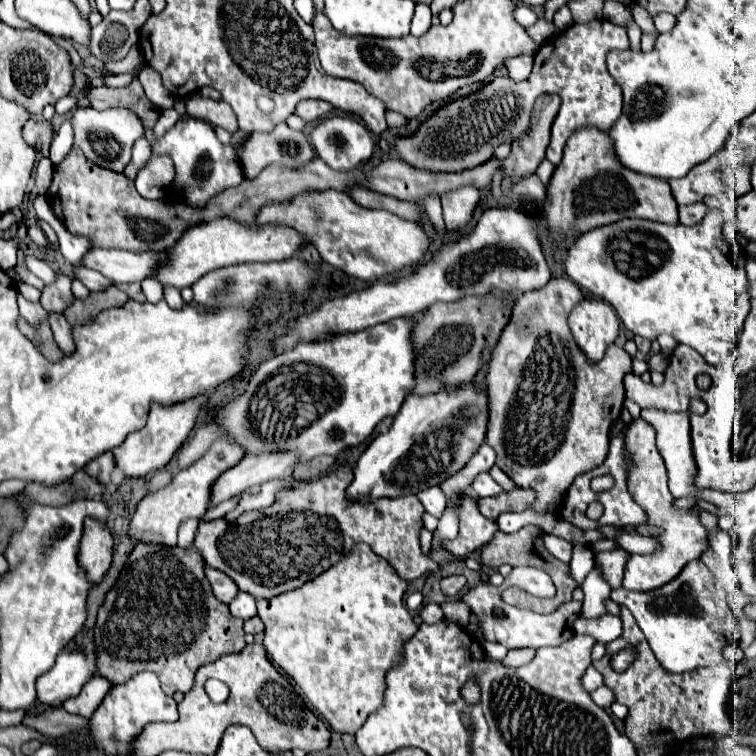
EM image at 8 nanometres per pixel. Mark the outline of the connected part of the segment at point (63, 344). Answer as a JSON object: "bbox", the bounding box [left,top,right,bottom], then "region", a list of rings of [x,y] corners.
{"bbox":[50,314,74,356],"region":[[[52,314],[50,328],[54,332],[54,340],[58,342],[60,350],[64,352],[65,356],[70,356],[74,352],[74,342],[72,342],[72,334],[70,334],[70,324],[66,322],[64,314]]]}

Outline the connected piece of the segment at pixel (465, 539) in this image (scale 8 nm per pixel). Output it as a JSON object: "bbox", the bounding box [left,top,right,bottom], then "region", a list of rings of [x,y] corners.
{"bbox":[444,494,496,556],"region":[[[468,494],[464,500],[460,500],[460,532],[456,540],[446,542],[444,548],[456,556],[466,556],[468,552],[474,552],[480,546],[488,544],[496,530],[496,522],[484,518],[476,508],[474,496]]]}

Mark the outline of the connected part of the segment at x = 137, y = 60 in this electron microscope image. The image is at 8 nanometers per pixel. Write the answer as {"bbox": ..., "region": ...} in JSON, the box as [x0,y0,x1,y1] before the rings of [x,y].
{"bbox":[108,44,144,74],"region":[[[136,44],[136,46],[130,48],[130,52],[128,52],[128,56],[126,56],[124,60],[108,64],[108,70],[114,72],[114,74],[132,74],[132,72],[136,72],[136,68],[138,68],[142,62],[144,62],[144,58],[142,58],[142,52],[140,52],[140,48],[138,48],[138,44]]]}

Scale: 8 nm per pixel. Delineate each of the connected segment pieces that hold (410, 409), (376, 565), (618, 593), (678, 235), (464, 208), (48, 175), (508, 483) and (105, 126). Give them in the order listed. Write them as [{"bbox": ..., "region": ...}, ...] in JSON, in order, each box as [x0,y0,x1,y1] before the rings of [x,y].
[{"bbox":[346,382,488,502],"region":[[[474,382],[464,388],[460,386],[456,392],[442,390],[432,396],[406,396],[390,430],[378,434],[362,452],[354,468],[354,480],[346,488],[346,496],[358,502],[372,502],[376,498],[418,494],[462,470],[482,444],[488,420],[486,392],[478,392],[472,384]]]},{"bbox":[258,544,416,734],"region":[[[358,544],[352,552],[340,558],[332,568],[302,588],[274,596],[272,600],[258,600],[258,616],[264,622],[264,648],[270,658],[290,674],[302,688],[312,706],[326,718],[332,730],[354,734],[362,728],[368,714],[374,712],[384,698],[384,674],[400,656],[400,646],[416,632],[416,624],[406,610],[404,594],[408,582],[400,580],[392,566],[382,556],[376,556],[366,544]]]},{"bbox":[610,558,738,674],"region":[[[700,558],[690,560],[676,580],[670,580],[652,592],[628,592],[626,588],[620,588],[612,590],[610,598],[632,612],[656,660],[666,672],[680,674],[718,664],[724,658],[722,652],[726,644],[738,642],[738,616],[728,606],[724,588]]]},{"bbox":[566,206,750,366],"region":[[[722,206],[722,210],[708,210],[706,218],[696,224],[696,226],[682,226],[682,224],[676,224],[676,226],[670,226],[670,224],[660,224],[660,222],[652,222],[652,220],[640,220],[640,218],[624,218],[620,222],[614,222],[610,226],[600,226],[600,228],[594,228],[590,232],[584,232],[580,236],[580,240],[576,240],[576,244],[570,248],[568,252],[568,258],[566,258],[566,272],[568,276],[582,288],[586,288],[588,292],[592,292],[594,296],[606,300],[608,304],[614,306],[616,314],[620,316],[622,324],[642,336],[642,338],[648,338],[648,340],[656,340],[660,334],[672,334],[678,342],[684,342],[688,346],[692,346],[694,350],[700,352],[700,356],[712,364],[712,366],[722,366],[726,364],[732,356],[736,356],[736,352],[730,352],[734,348],[734,338],[740,334],[742,330],[742,322],[750,310],[750,296],[748,296],[748,280],[746,280],[746,257],[743,251],[734,253],[732,251],[732,242],[728,240],[728,236],[724,234],[724,222],[726,222],[726,214],[730,216],[730,210]]]},{"bbox":[442,186,480,232],"region":[[[472,186],[458,188],[454,192],[448,192],[442,196],[442,210],[444,210],[444,222],[448,232],[462,230],[464,226],[470,224],[472,214],[478,206],[480,194]]]},{"bbox":[34,156,52,194],"region":[[[42,156],[42,158],[38,160],[38,166],[36,166],[36,176],[34,176],[34,186],[36,186],[36,192],[46,194],[50,180],[52,180],[52,162],[48,160],[48,156]]]},{"bbox":[490,466,514,490],"region":[[[492,466],[492,468],[490,468],[490,476],[492,476],[504,490],[512,490],[512,488],[514,488],[514,482],[512,482],[498,466]]]},{"bbox":[72,108,144,172],"region":[[[78,108],[72,116],[74,126],[74,144],[92,160],[94,164],[100,164],[114,172],[124,172],[126,164],[132,156],[132,146],[138,138],[144,136],[142,120],[134,116],[128,108],[106,108],[106,110],[94,110],[94,108]]]}]

